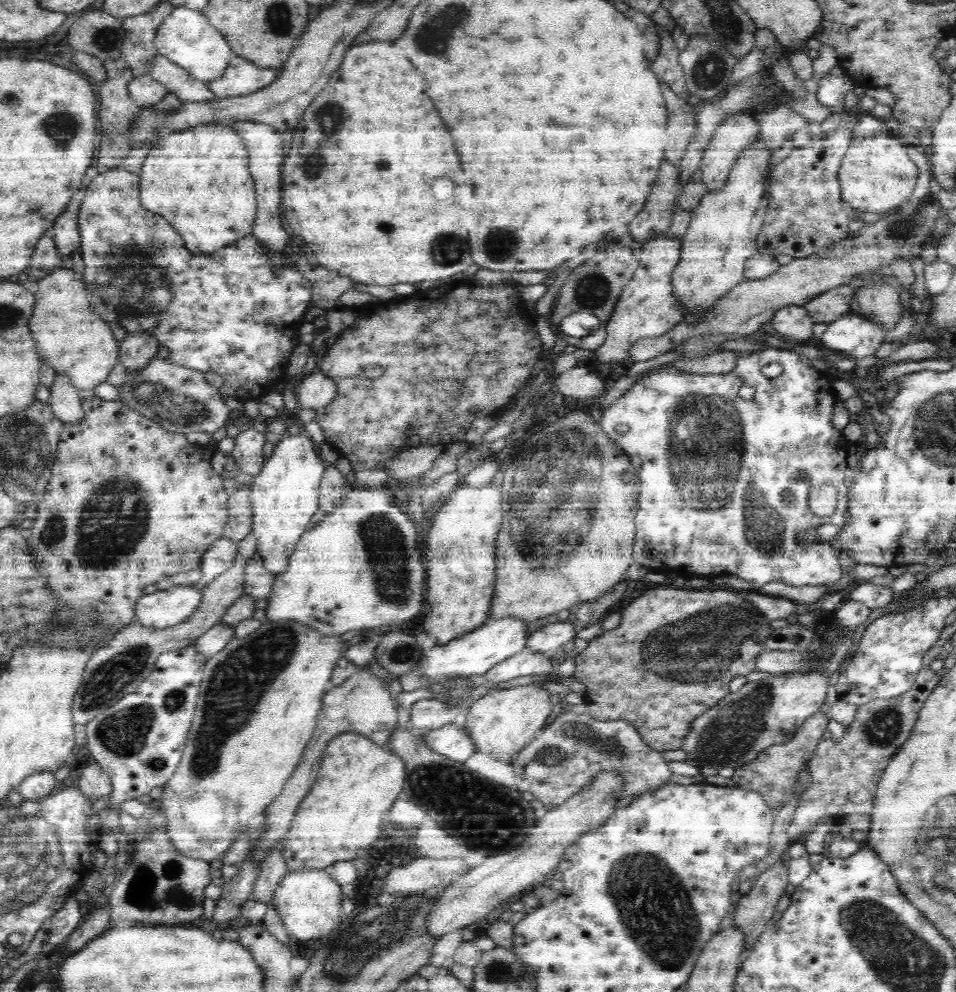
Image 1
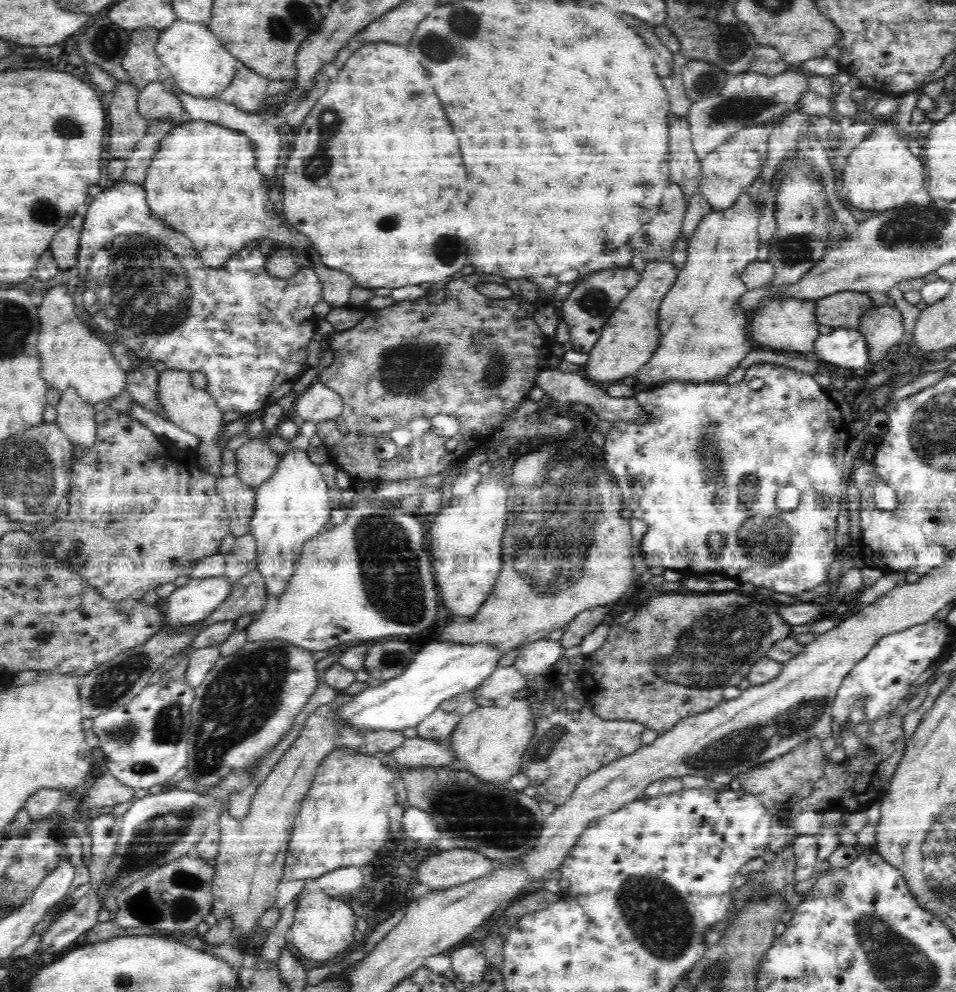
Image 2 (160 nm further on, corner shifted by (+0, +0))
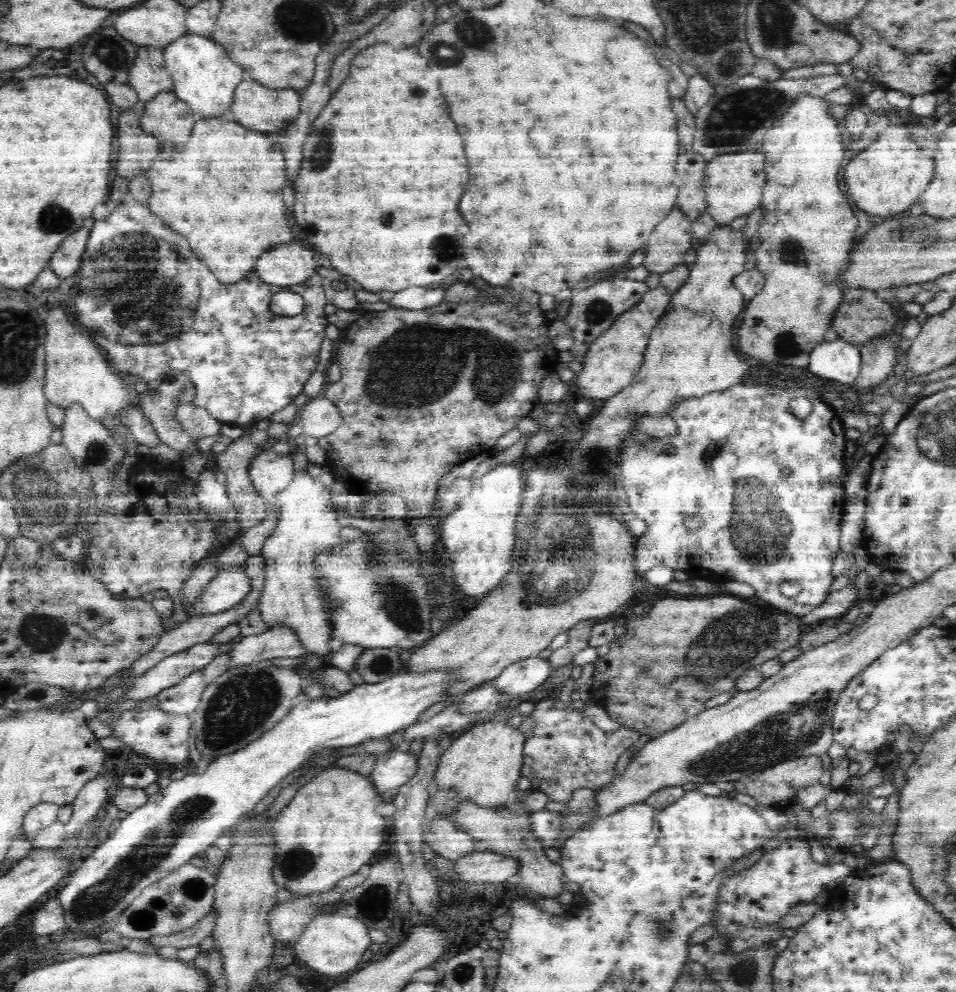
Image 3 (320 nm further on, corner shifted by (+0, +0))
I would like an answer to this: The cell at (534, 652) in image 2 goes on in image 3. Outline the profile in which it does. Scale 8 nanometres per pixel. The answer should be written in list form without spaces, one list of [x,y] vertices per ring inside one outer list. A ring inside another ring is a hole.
[[[530,656],[504,668],[491,684],[494,684],[502,694],[518,698],[536,690],[552,671],[547,659]]]

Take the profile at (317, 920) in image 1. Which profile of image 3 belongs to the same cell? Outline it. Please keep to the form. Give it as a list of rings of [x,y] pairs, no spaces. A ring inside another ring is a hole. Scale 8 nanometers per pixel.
[[[338,912],[317,913],[305,924],[301,936],[293,945],[300,962],[326,976],[342,976],[359,967],[364,953],[369,950],[372,942],[363,921]]]

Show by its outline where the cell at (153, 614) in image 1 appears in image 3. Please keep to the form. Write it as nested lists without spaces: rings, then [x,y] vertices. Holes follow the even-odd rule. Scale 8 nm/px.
[[[244,567],[218,572],[208,581],[191,603],[182,605],[188,617],[202,617],[237,608],[250,594],[252,583]]]

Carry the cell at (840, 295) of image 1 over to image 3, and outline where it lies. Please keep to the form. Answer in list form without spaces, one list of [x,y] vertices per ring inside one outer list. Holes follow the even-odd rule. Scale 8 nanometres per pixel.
[[[851,288],[844,291],[840,304],[833,312],[834,318],[832,327],[838,333],[838,338],[844,341],[864,347],[868,340],[882,336],[888,330],[898,332],[901,328],[901,313],[897,311],[895,305],[880,299],[875,292],[864,290],[864,288]]]

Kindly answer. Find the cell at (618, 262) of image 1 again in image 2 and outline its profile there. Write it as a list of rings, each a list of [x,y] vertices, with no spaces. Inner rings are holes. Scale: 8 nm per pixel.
[[[616,265],[594,272],[590,276],[582,277],[580,284],[562,299],[562,302],[564,302],[562,310],[560,310],[562,314],[558,314],[560,319],[570,327],[571,336],[567,348],[580,353],[588,354],[588,352],[591,352],[600,339],[610,316],[639,280],[640,273],[636,272],[631,266],[619,268]]]

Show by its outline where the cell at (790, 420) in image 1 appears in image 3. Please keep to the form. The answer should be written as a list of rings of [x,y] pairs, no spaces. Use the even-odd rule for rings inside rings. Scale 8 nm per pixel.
[[[739,383],[725,389],[723,392],[717,390],[717,392],[706,393],[704,397],[688,397],[673,402],[667,410],[668,416],[672,417],[673,422],[676,423],[675,433],[669,433],[668,436],[653,437],[654,442],[648,442],[648,444],[630,442],[624,450],[622,450],[621,445],[619,446],[620,456],[618,456],[619,466],[617,470],[621,474],[623,489],[628,497],[631,512],[647,524],[647,530],[637,538],[635,543],[636,570],[639,572],[640,577],[652,567],[670,566],[674,570],[683,570],[692,579],[703,578],[704,580],[721,583],[730,580],[746,582],[756,591],[756,598],[799,617],[810,614],[814,608],[820,607],[826,601],[826,597],[829,595],[828,590],[834,582],[832,565],[836,552],[840,550],[840,532],[842,517],[844,516],[842,509],[849,501],[844,493],[844,481],[848,480],[850,474],[846,471],[845,464],[852,445],[844,435],[846,428],[842,426],[841,416],[836,416],[830,410],[830,406],[822,404],[816,396],[817,394],[814,391],[806,390],[806,388],[804,390],[790,390],[790,388],[788,390],[776,390],[772,386],[752,386],[752,384]],[[800,396],[807,398],[813,404],[811,412],[804,420],[798,420],[790,412],[790,401]],[[666,444],[674,446],[672,454],[666,454]],[[782,469],[790,469],[791,475],[783,477],[780,473]],[[694,515],[702,518],[703,525],[697,531],[688,531],[684,526],[684,520],[688,516]],[[786,580],[799,582],[802,585],[800,594],[794,596],[794,598],[787,598],[782,595],[778,587]]]

